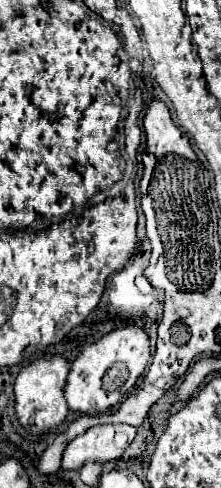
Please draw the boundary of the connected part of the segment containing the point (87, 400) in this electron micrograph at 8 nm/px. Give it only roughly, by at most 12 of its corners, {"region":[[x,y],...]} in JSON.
{"region":[[141,327],[111,331],[73,361],[63,389],[81,415],[131,393],[149,357]]}

